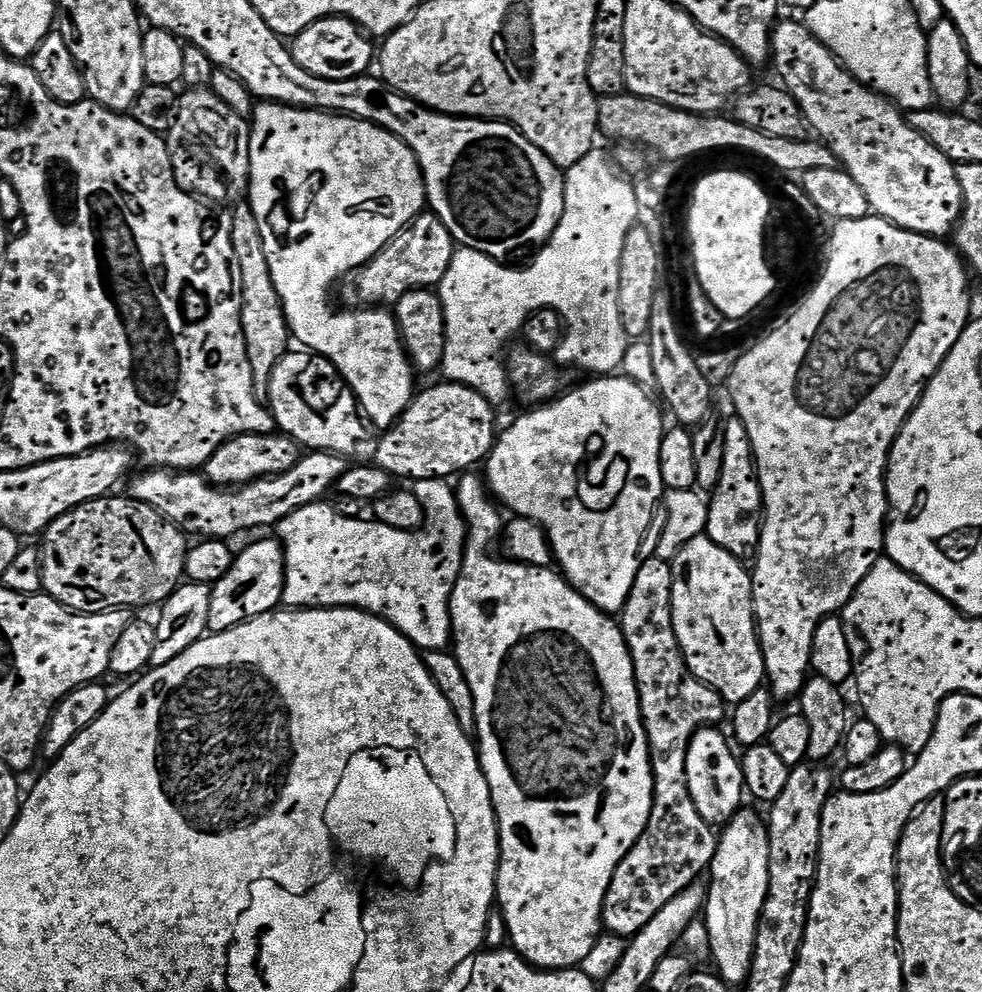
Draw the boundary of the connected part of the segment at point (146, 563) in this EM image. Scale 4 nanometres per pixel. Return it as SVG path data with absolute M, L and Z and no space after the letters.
M109 494L86 502L82 506L78 506L74 510L70 510L66 514L62 514L62 518L58 518L47 530L42 534L44 545L39 545L40 565L42 566L42 582L44 583L43 591L47 595L52 596L61 606L70 609L71 612L110 612L113 608L127 608L129 610L137 610L143 604L163 605L174 589L179 588L185 579L184 567L186 566L186 558L190 547L189 537L184 529L179 528L177 524L166 519L161 512L154 510L150 506L146 506L146 502L138 502L133 500L127 494Z

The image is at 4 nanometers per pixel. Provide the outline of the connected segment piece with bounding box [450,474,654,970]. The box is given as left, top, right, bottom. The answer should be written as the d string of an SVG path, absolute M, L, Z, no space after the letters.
M464 474L459 477L460 484L455 485L456 501L460 503L460 509L464 515L464 519L468 526L468 545L464 547L464 561L462 562L462 570L458 574L458 582L452 591L452 601L450 602L450 614L452 615L452 644L454 645L454 655L458 666L462 666L462 674L466 678L466 682L470 682L470 690L474 690L474 710L476 711L476 734L475 739L478 741L478 755L480 757L480 765L486 774L486 782L492 791L492 805L496 811L496 829L500 832L500 869L496 871L496 895L498 897L498 908L504 917L504 924L508 927L507 939L510 941L511 947L519 952L529 964L536 965L540 970L555 970L558 968L575 968L583 965L586 954L590 954L590 950L594 950L597 940L602 935L602 917L604 915L604 899L606 898L606 890L610 886L610 882L614 878L614 870L622 862L622 858L626 858L626 854L630 854L630 850L638 842L638 838L642 838L642 834L646 830L646 826L650 822L650 814L654 806L654 778L652 777L652 759L650 758L650 750L648 749L648 735L644 729L644 719L640 713L640 695L636 689L636 675L634 674L634 666L632 659L628 653L628 643L624 641L624 632L620 628L619 623L609 613L604 612L600 608L595 608L587 598L585 598L577 588L573 588L559 571L552 568L531 568L528 564L517 564L515 560L491 556L488 551L492 548L492 543L499 541L502 536L502 520L500 524L500 512L497 501L493 499L488 490L488 485L483 479L480 480L476 474Z

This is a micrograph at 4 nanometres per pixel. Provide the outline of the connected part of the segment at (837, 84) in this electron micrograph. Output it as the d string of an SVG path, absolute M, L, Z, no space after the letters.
M788 20L777 23L772 35L772 50L774 64L776 60L776 72L781 76L783 87L787 88L788 93L792 95L798 102L798 106L804 112L804 119L807 127L812 128L817 137L828 144L833 152L836 153L839 163L844 171L848 172L854 178L854 182L858 182L858 186L862 186L862 190L866 194L866 198L870 202L872 212L880 216L883 220L889 220L892 224L897 224L900 228L905 228L911 232L917 232L923 236L934 236L944 238L955 229L956 224L960 220L961 214L964 212L964 195L962 194L962 186L958 186L958 178L956 177L956 165L946 158L946 154L942 154L942 150L938 150L932 143L922 134L918 134L918 130L914 130L907 122L905 113L887 96L881 96L879 92L868 87L867 84L861 84L855 76L848 73L848 69L832 55L832 51L824 45L821 40L816 37L813 32L808 29L807 23L796 20Z

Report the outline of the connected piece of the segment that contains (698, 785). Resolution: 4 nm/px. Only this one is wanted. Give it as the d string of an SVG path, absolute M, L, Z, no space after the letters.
M705 726L697 730L686 754L686 778L690 786L690 798L698 806L698 814L710 825L723 826L736 817L741 811L743 800L746 800L743 763L732 753L733 745L729 737L719 732L719 727Z

